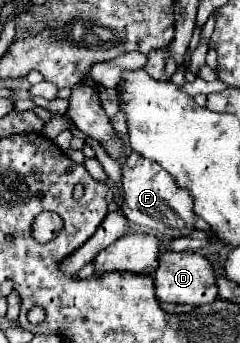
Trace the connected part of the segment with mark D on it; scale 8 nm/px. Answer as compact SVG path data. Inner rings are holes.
M165 252L159 256L159 268L155 272L155 292L163 302L173 304L209 304L217 298L217 284L211 262L197 252Z

